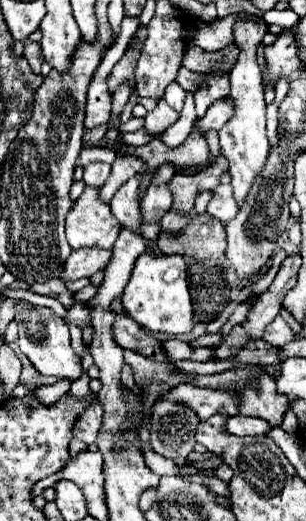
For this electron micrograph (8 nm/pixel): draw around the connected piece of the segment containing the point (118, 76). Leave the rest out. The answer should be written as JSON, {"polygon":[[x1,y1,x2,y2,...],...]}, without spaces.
{"polygon":[[138,29,136,35,138,35,136,45,132,49,126,49,124,57,116,63,114,71,108,77,110,93,114,93,122,83,130,83,134,87,134,61,140,55,140,49,142,49,142,43,144,43,144,37,146,37,146,29]]}

